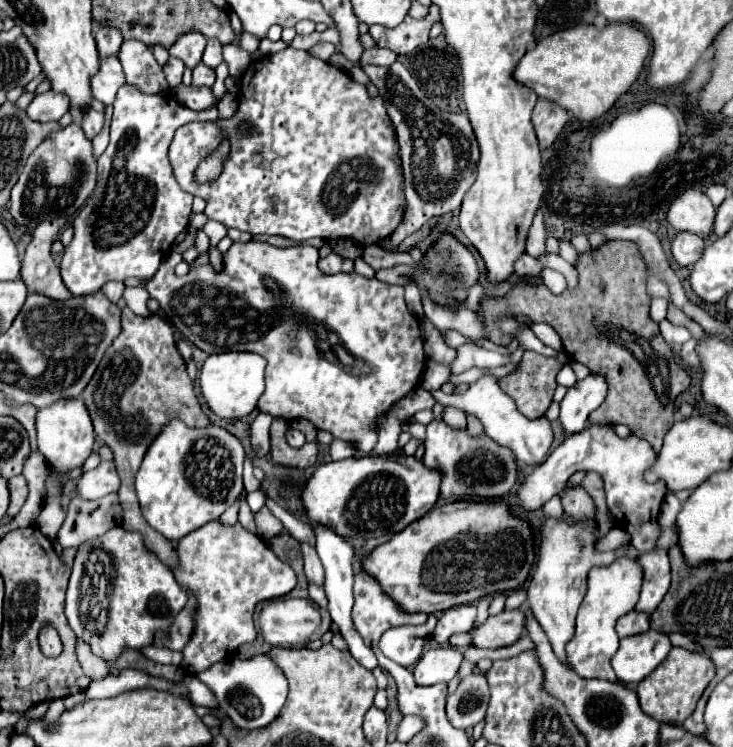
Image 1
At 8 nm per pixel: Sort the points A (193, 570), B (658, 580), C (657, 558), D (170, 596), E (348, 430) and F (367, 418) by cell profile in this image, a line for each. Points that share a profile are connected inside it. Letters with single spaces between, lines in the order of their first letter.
A
B C
D
E F

